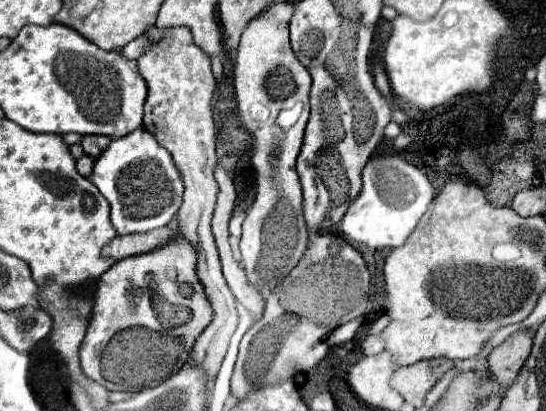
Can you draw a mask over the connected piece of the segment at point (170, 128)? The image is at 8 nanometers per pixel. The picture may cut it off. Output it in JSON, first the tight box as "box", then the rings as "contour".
{"box":[138,26,238,382],"contour":[[[152,26],[148,28],[146,36],[150,38],[152,44],[148,52],[138,60],[140,74],[148,84],[148,98],[144,104],[144,128],[152,132],[156,140],[172,154],[184,178],[186,190],[184,190],[184,204],[178,210],[178,230],[196,252],[196,258],[198,258],[196,276],[214,310],[212,322],[208,324],[208,328],[204,328],[204,332],[198,336],[194,344],[194,358],[196,362],[204,366],[206,376],[212,382],[228,350],[228,340],[238,324],[234,296],[224,280],[218,248],[210,230],[210,220],[212,220],[212,214],[216,208],[216,196],[218,196],[218,184],[214,178],[214,168],[218,162],[214,152],[216,130],[214,130],[212,106],[210,106],[216,80],[212,76],[210,58],[206,58],[206,54],[194,44],[190,28],[176,26],[176,28],[160,30]]]}

